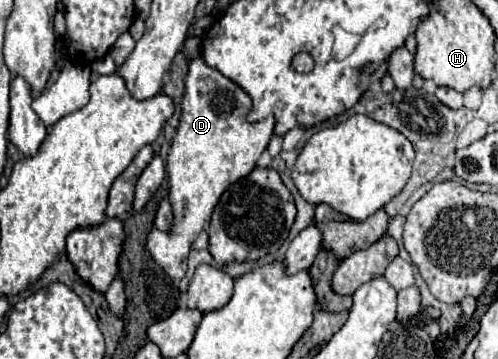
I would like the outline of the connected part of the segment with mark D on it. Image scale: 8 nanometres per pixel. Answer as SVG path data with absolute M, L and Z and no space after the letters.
M195 57L189 63L185 91L181 97L181 119L167 155L173 223L169 231L153 227L147 235L147 249L151 257L173 281L183 279L187 273L187 255L197 235L211 221L213 209L223 191L255 169L259 155L273 137L271 117L251 125L247 123L249 109L251 99L243 93L243 89L239 89L239 85L223 77L217 69L205 65L201 57Z

